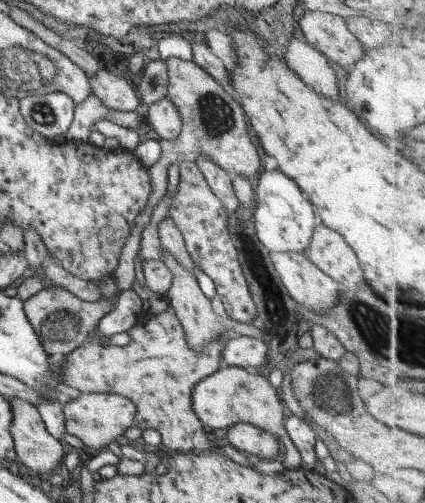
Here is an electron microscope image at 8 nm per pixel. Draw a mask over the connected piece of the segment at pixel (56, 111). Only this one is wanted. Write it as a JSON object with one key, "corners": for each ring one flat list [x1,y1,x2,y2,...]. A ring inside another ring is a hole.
{"corners":[[63,92,48,94,28,94,19,99,19,109,28,126,45,137,65,135,72,124,75,115,75,102]]}

